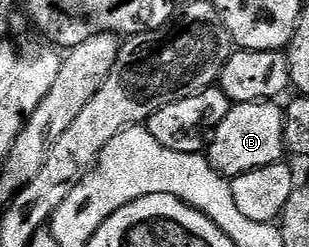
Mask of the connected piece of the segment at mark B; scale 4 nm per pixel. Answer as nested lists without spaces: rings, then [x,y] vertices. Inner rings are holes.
[[[256,100],[250,104],[233,104],[229,109],[227,118],[214,130],[207,145],[207,158],[211,166],[216,168],[222,176],[232,178],[239,174],[247,174],[256,168],[262,168],[268,164],[278,163],[281,155],[286,155],[285,144],[285,108],[277,102],[262,102]]]

